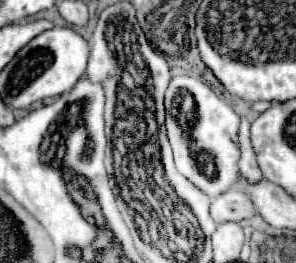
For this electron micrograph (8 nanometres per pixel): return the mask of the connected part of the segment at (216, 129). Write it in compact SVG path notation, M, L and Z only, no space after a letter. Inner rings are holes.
M174 77L168 85L166 91L166 131L168 131L168 141L170 147L174 151L174 165L176 169L192 183L196 185L202 193L208 195L220 195L224 191L228 191L230 187L236 185L236 181L240 179L240 169L238 169L238 159L240 159L240 143L238 143L238 127L240 127L240 117L234 113L234 109L222 101L206 83L202 83L200 79L192 79L192 77ZM180 91L190 91L194 95L194 103L196 103L196 121L194 125L188 129L188 133L178 125L178 119L172 117L170 109L174 105L174 97ZM202 151L208 157L214 159L216 163L216 177L208 179L204 177L204 173L200 171L200 165L196 161L196 153Z

